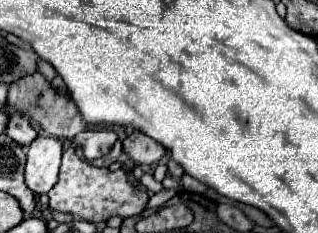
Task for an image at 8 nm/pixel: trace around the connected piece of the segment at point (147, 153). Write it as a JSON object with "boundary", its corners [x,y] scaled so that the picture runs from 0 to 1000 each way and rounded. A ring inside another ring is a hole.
{"boundary":[[[418,562],[387,605],[387,639],[437,708],[481,708],[525,657],[525,639],[513,622],[500,622],[487,597],[450,579],[443,562]]]}

